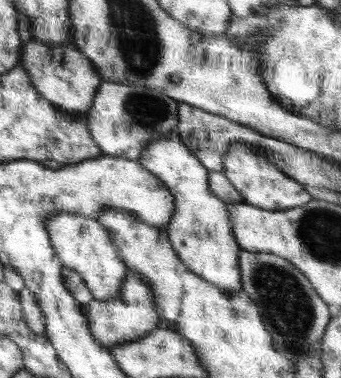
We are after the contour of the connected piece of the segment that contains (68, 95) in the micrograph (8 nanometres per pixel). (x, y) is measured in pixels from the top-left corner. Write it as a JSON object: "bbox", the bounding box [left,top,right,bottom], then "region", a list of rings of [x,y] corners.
{"bbox":[19,40,103,118],"region":[[[34,40],[28,44],[22,44],[22,57],[19,63],[22,63],[22,66],[31,73],[39,93],[58,106],[64,114],[68,114],[68,118],[72,118],[72,115],[80,117],[87,114],[98,86],[103,82],[103,77],[95,69],[92,61],[84,56],[74,42],[48,46]]]}

